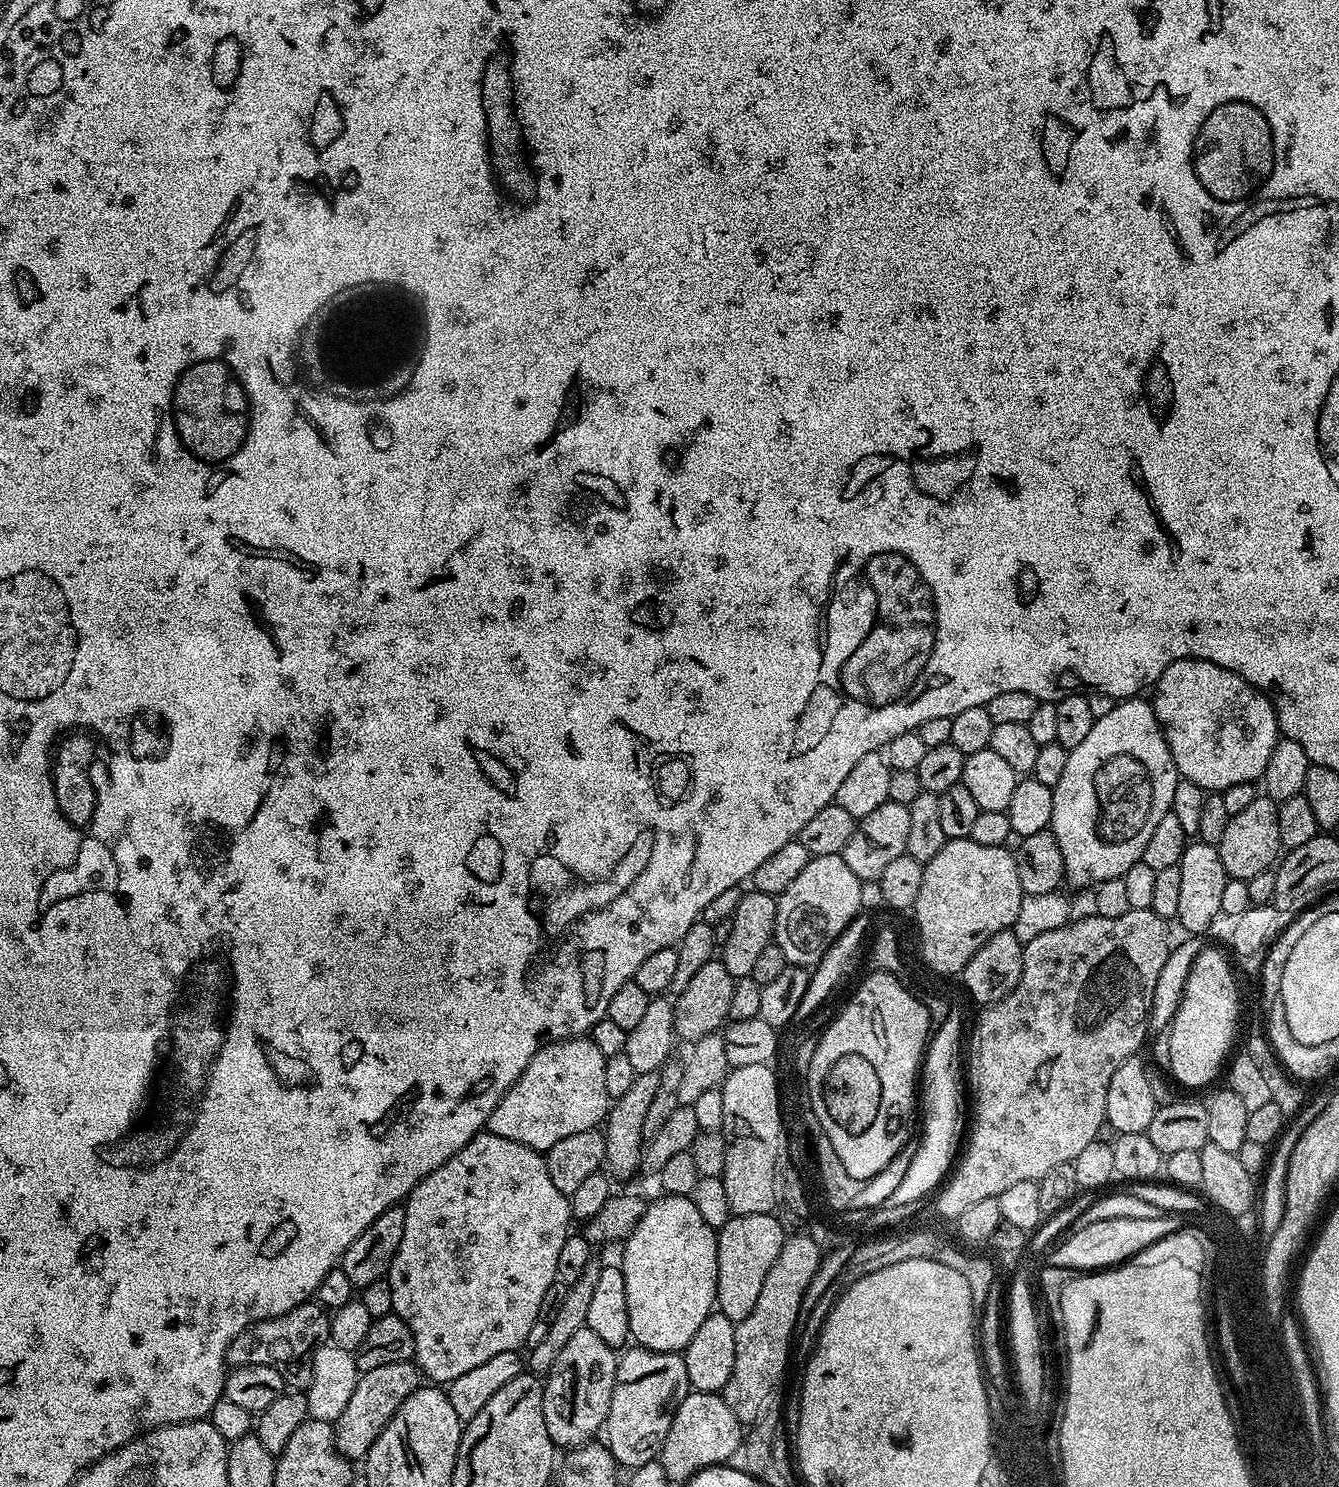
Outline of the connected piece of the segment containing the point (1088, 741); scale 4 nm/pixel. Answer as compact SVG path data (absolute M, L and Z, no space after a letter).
M1125 698L1116 703L1110 714L1096 718L1086 739L1069 751L1066 770L1062 770L1062 778L1052 789L1054 814L1050 831L1058 842L1058 850L1062 850L1065 877L1076 884L1095 886L1103 880L1119 880L1130 866L1141 863L1154 826L1172 810L1174 786L1181 779L1164 731L1147 699Z

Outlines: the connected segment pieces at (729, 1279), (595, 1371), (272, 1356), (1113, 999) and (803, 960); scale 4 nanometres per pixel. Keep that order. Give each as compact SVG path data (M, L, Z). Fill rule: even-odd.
M772 1212L762 1214L746 1214L737 1216L733 1214L716 1233L716 1245L718 1246L718 1290L716 1291L716 1308L726 1318L730 1318L733 1324L738 1325L750 1310L754 1310L758 1303L758 1293L762 1290L762 1282L766 1282L766 1274L770 1274L770 1266L774 1266L778 1259L778 1253L786 1239L786 1233L779 1224L779 1215Z
M586 1326L579 1328L554 1358L554 1366L550 1366L543 1381L542 1414L546 1418L546 1434L550 1434L557 1449L578 1448L603 1429L610 1410L610 1394L614 1394L617 1359L617 1353Z
M319 1303L300 1304L281 1316L269 1320L259 1320L251 1325L247 1332L238 1334L234 1342L230 1342L226 1353L229 1365L241 1368L247 1364L265 1364L271 1368L283 1369L284 1364L292 1364L295 1360L307 1357L329 1339L329 1313Z
M1132 908L1119 918L1102 918L1095 914L1084 916L1081 920L1073 919L1058 929L1048 930L1033 941L1024 944L1022 978L1018 986L1006 998L997 1004L989 1004L976 1020L976 1029L972 1032L972 1053L966 1056L966 1084L972 1087L972 1100L976 1103L976 1121L972 1124L972 1137L968 1140L968 1149L959 1157L954 1171L943 1181L942 1187L935 1193L936 1208L948 1219L955 1222L969 1206L974 1206L982 1198L996 1198L1017 1182L1034 1180L1039 1182L1054 1166L1070 1164L1082 1154L1083 1148L1090 1146L1100 1135L1100 1127L1106 1121L1106 1090L1110 1090L1110 1078L1114 1070L1122 1066L1131 1056L1137 1055L1140 1047L1149 1039L1148 1015L1152 1012L1152 1003L1156 1000L1156 987L1160 984L1160 975L1168 964L1168 927L1169 921L1154 914L1151 908Z
M843 855L811 857L802 870L776 897L775 944L780 947L789 965L815 966L824 952L838 939L849 923L861 915L860 880L846 866Z

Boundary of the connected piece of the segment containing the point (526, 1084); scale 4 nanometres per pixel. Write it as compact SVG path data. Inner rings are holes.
M591 1038L545 1043L536 1051L534 1058L530 1058L526 1070L512 1084L512 1089L500 1099L498 1106L494 1106L486 1125L487 1131L514 1142L522 1142L522 1146L530 1146L535 1152L544 1154L550 1146L554 1146L554 1142L562 1142L562 1138L570 1138L570 1134L582 1134L603 1125L610 1107L606 1094L605 1059L602 1050L594 1046Z

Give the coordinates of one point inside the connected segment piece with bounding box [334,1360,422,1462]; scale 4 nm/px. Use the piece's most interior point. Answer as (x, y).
(377, 1395)

